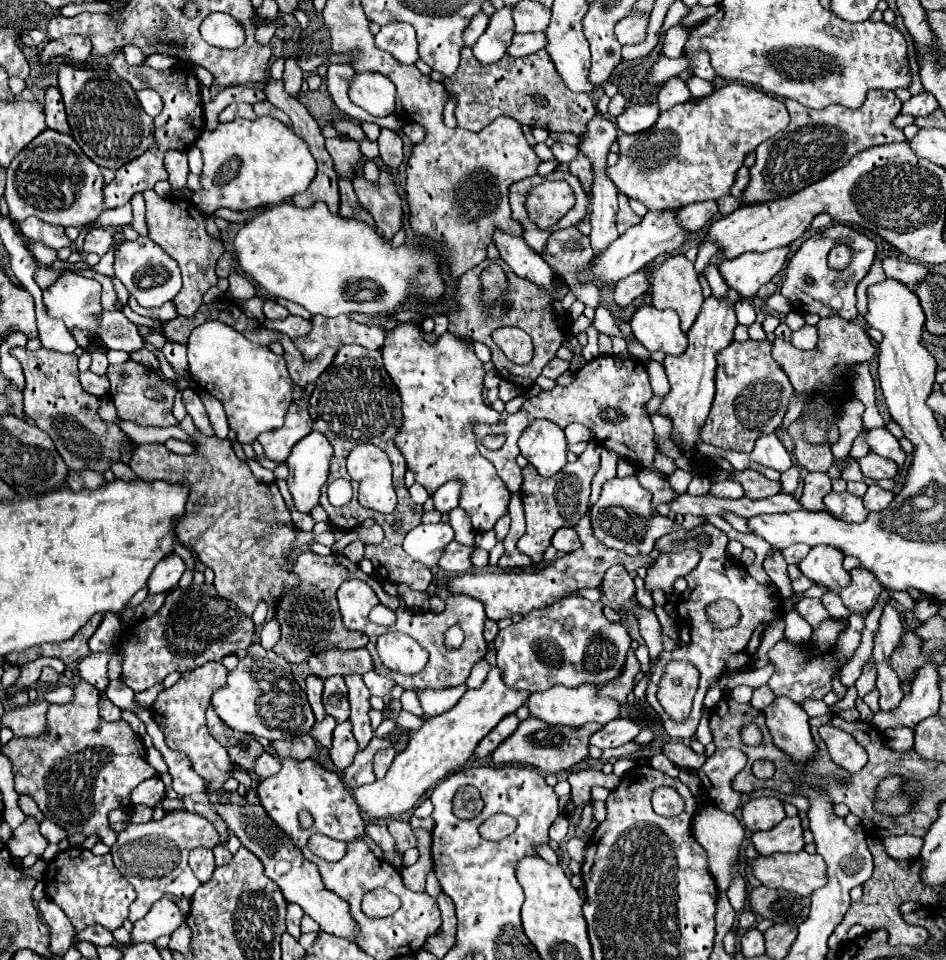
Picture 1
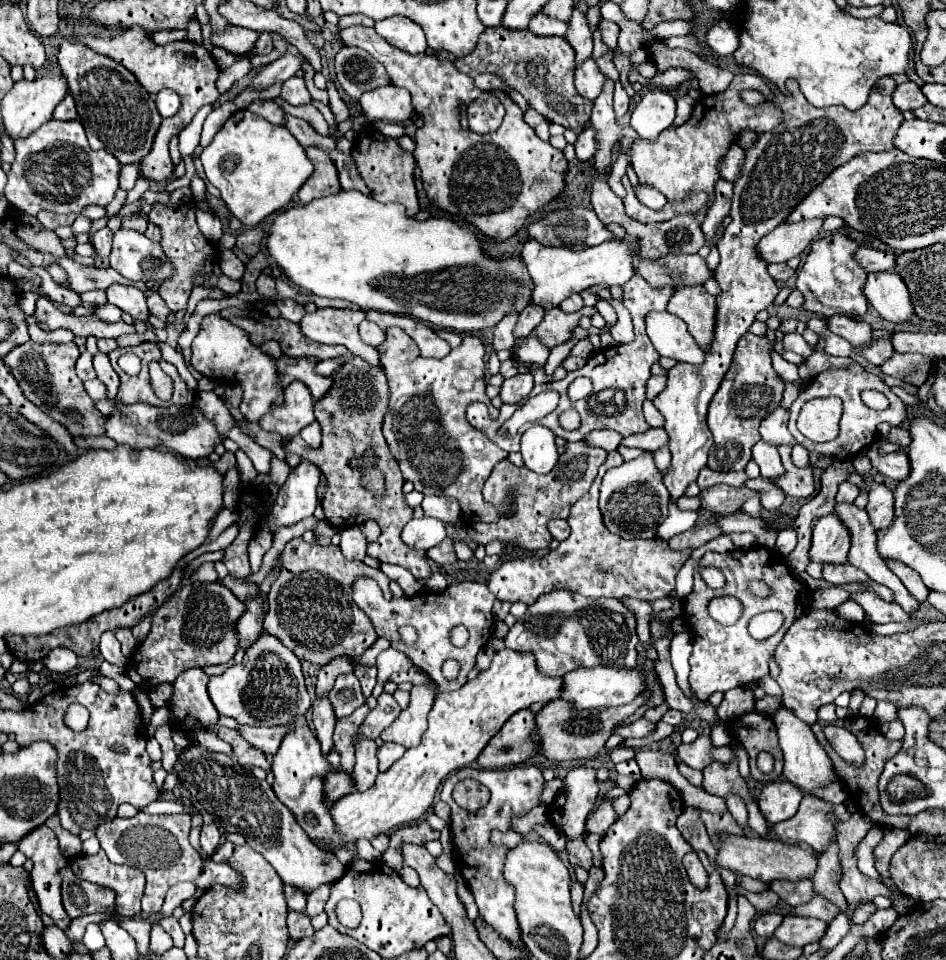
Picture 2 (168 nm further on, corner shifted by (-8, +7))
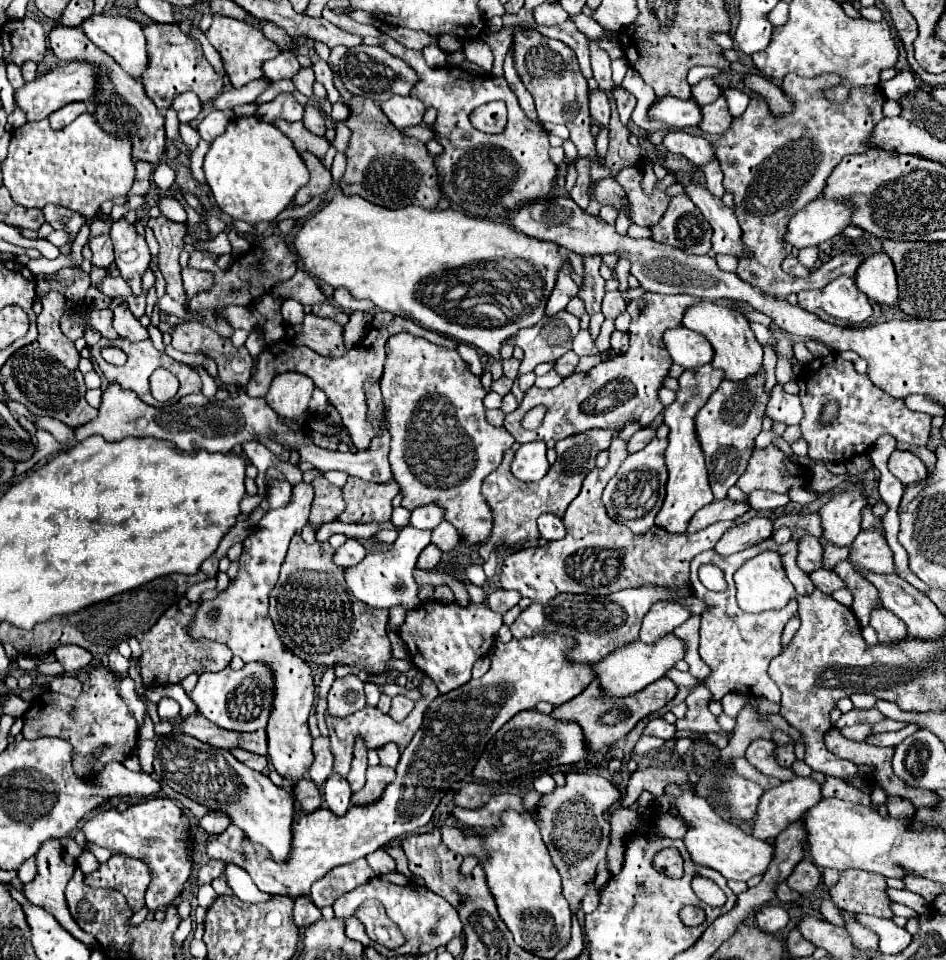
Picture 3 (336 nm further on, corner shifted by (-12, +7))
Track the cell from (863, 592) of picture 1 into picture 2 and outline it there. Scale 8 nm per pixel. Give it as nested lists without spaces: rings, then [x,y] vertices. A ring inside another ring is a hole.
[[[860,592],[852,596],[874,622],[910,622],[910,616],[894,602],[884,602],[872,592]]]

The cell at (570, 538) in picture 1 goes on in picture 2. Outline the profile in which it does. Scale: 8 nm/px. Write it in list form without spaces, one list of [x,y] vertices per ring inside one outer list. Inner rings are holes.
[[[552,520],[548,524],[548,532],[552,534],[552,538],[556,540],[566,540],[570,536],[570,528],[568,528],[568,522],[566,520]]]

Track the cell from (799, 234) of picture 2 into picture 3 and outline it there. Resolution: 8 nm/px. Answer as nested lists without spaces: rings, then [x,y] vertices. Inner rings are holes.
[[[820,196],[790,218],[784,242],[796,250],[818,246],[840,234],[850,224],[850,214],[848,202],[832,202]]]

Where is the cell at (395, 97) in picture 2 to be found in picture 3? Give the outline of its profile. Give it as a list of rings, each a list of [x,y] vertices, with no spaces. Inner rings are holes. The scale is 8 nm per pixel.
[[[392,96],[390,100],[382,102],[380,108],[396,128],[420,124],[422,116],[426,112],[424,104],[416,98],[410,98],[410,96]]]

